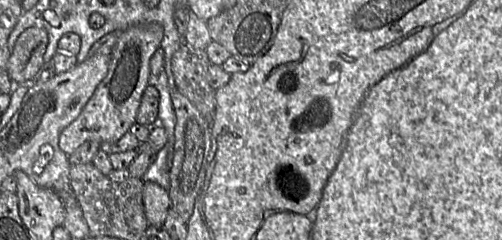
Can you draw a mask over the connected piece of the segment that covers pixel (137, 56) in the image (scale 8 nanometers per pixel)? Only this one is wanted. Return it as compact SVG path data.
M158 23L139 24L122 31L112 50L106 77L98 85L80 115L60 133L59 147L66 155L72 155L87 141L117 141L137 123L141 99L149 85L150 62L159 49L163 36L164 29Z

